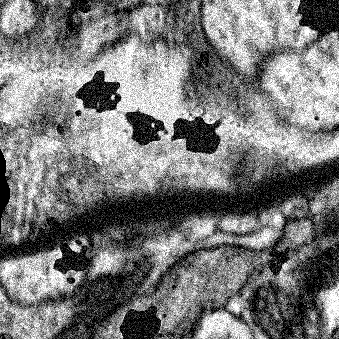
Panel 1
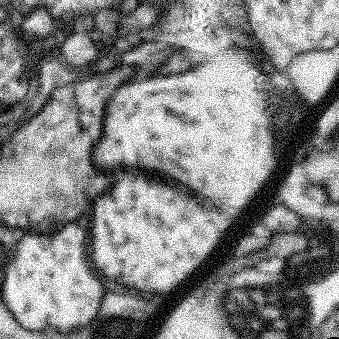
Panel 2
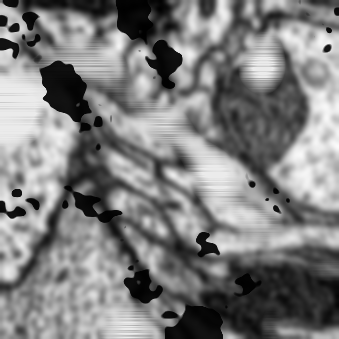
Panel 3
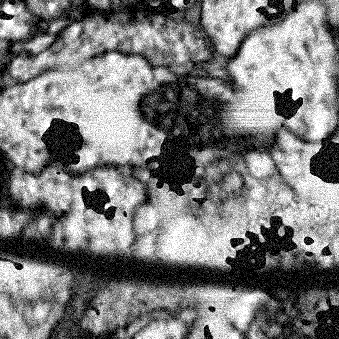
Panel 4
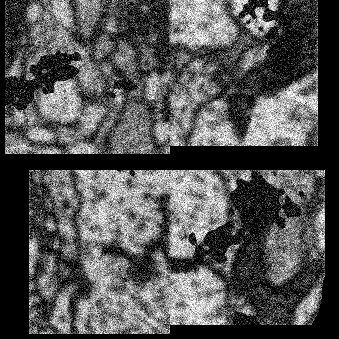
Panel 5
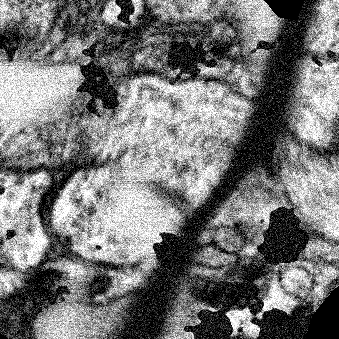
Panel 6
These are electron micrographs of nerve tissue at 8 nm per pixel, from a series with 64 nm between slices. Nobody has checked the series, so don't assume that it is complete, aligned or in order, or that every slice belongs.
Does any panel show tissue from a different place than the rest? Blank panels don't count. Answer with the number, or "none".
3

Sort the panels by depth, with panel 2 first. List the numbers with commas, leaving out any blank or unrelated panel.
2, 1, 6, 5, 4

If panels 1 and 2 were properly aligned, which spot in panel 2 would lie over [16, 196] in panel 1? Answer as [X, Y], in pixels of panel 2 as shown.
[9, 212]

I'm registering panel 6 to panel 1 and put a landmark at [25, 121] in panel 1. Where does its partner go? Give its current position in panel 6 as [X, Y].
[78, 101]

